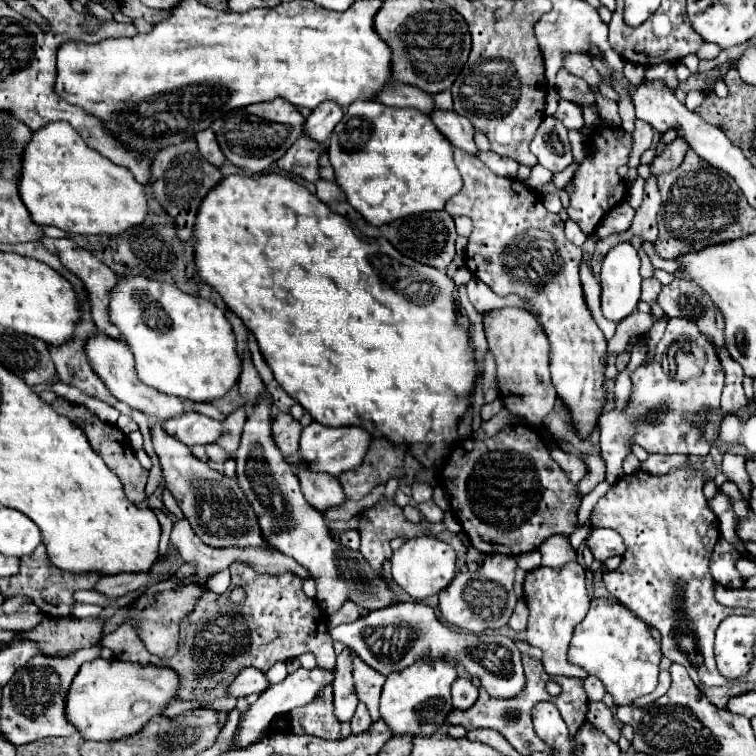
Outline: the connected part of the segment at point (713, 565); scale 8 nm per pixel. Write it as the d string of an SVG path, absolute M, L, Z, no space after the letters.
M724 538L716 544L712 558L710 558L710 570L718 584L724 584L726 588L744 588L744 578L736 572L736 560L740 558L740 552L734 544L726 542Z

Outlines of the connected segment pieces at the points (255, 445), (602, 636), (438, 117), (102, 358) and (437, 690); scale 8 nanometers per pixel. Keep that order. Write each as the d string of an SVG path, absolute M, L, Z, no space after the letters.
M266 398L254 404L254 408L248 412L240 448L236 452L236 478L248 504L258 516L262 538L270 548L292 556L314 574L318 584L316 604L326 614L336 612L344 600L356 600L356 604L366 610L390 606L396 598L394 590L384 582L384 578L372 576L372 568L368 568L368 562L360 556L360 552L340 548L340 544L336 544L336 540L330 536L324 516L306 504L300 492L298 476L272 438L270 408L272 404Z
M594 598L592 600L586 618L574 628L574 636L572 636L570 650L568 650L568 660L572 664L586 668L586 672L598 676L602 680L606 692L612 694L616 706L632 704L636 698L650 694L656 688L660 658L662 658L660 644L652 638L650 628L640 618L636 618L636 614L628 612L628 608L624 608L618 602L610 602L608 598Z
M436 110L432 114L432 122L454 148L460 148L466 154L478 156L478 148L474 144L474 128L470 120L466 120L464 116L456 116L454 112Z
M96 334L88 344L86 344L86 354L88 354L88 360L92 364L92 368L96 370L96 374L104 380L104 384L110 388L110 392L126 402L128 406L148 414L148 416L156 416L158 420L166 422L170 418L176 418L176 416L182 416L186 412L186 406L180 398L172 398L172 396L164 396L162 392L156 392L156 388L150 388L146 386L138 374L136 374L136 368L134 368L134 356L132 352L128 350L128 346L122 342L122 340L114 340L114 338L104 338L100 334Z
M422 658L416 664L388 676L380 698L380 714L392 728L394 736L432 736L444 724L448 712L452 710L450 686L456 678L458 672L452 662L428 658Z

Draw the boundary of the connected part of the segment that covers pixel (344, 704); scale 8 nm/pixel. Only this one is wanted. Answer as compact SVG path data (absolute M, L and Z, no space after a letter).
M346 646L336 660L336 678L334 678L334 708L340 722L350 722L356 712L358 696L354 690L352 678L352 650Z

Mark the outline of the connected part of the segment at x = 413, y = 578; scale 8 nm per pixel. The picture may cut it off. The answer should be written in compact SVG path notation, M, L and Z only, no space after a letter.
M416 536L410 538L400 550L394 552L392 556L392 578L394 582L412 596L412 600L424 600L432 594L438 594L440 590L444 590L456 572L456 554L454 550L432 536Z

